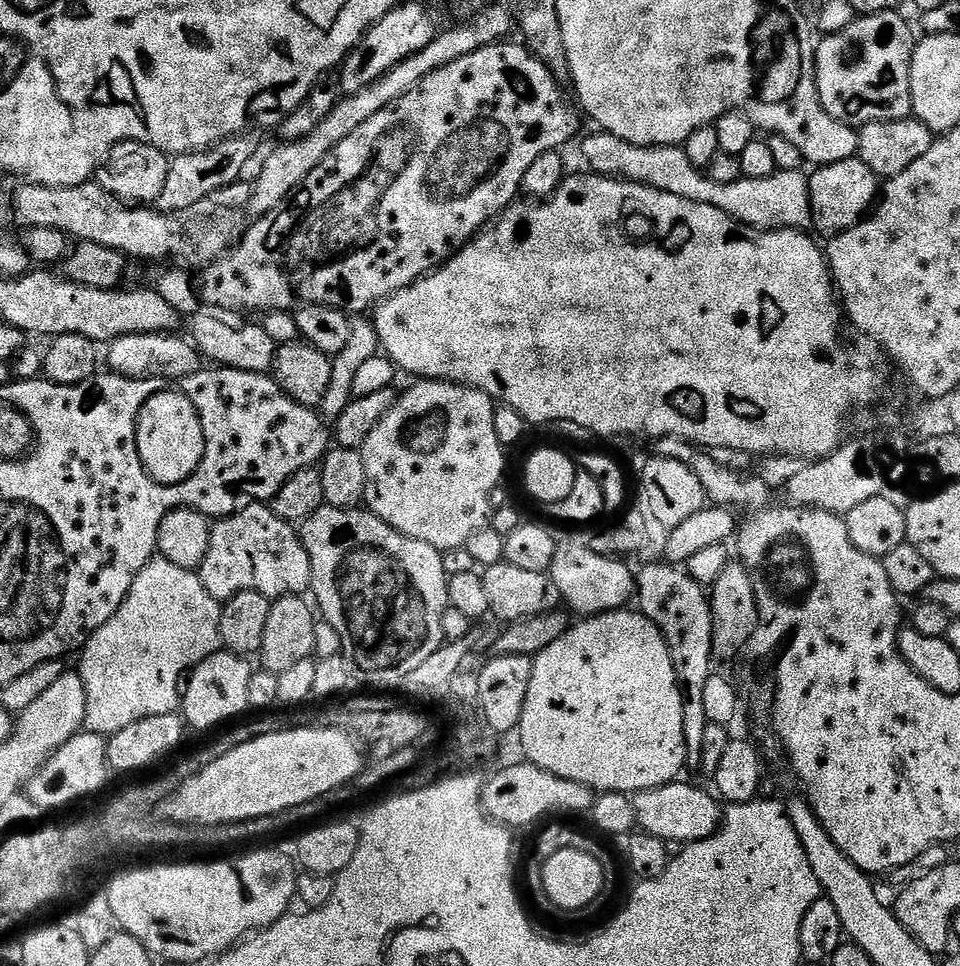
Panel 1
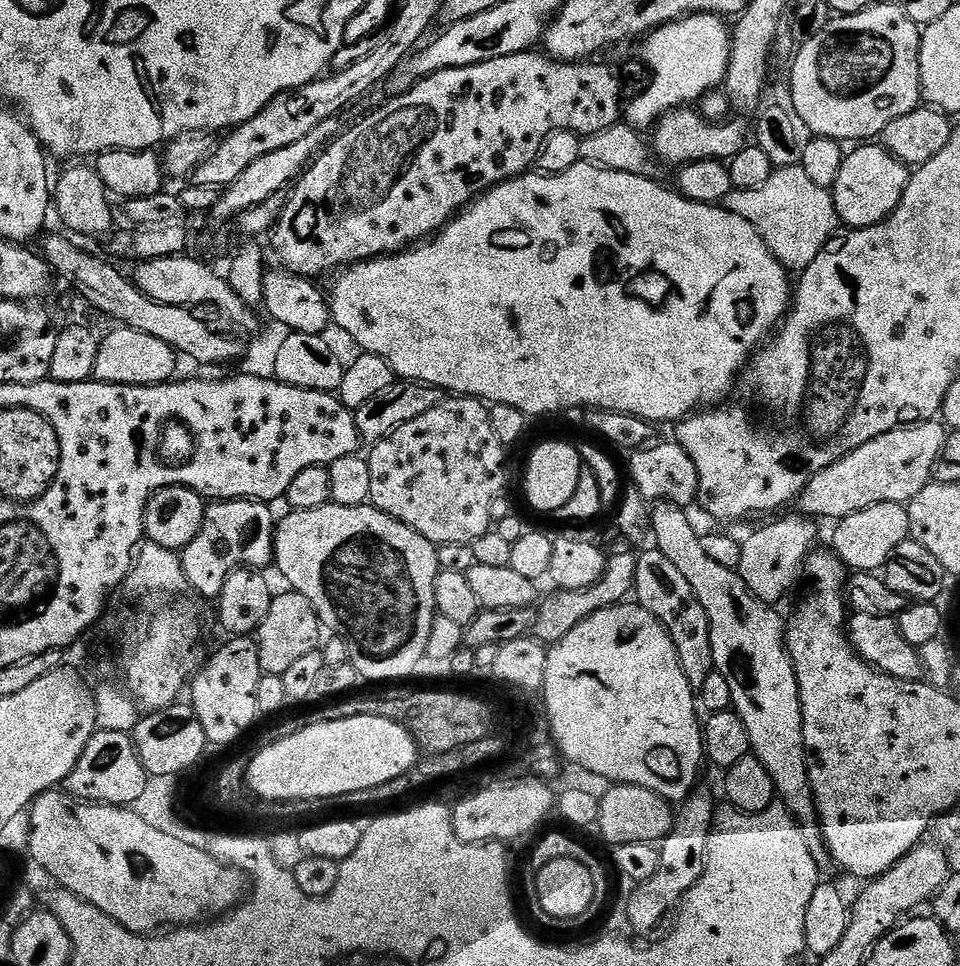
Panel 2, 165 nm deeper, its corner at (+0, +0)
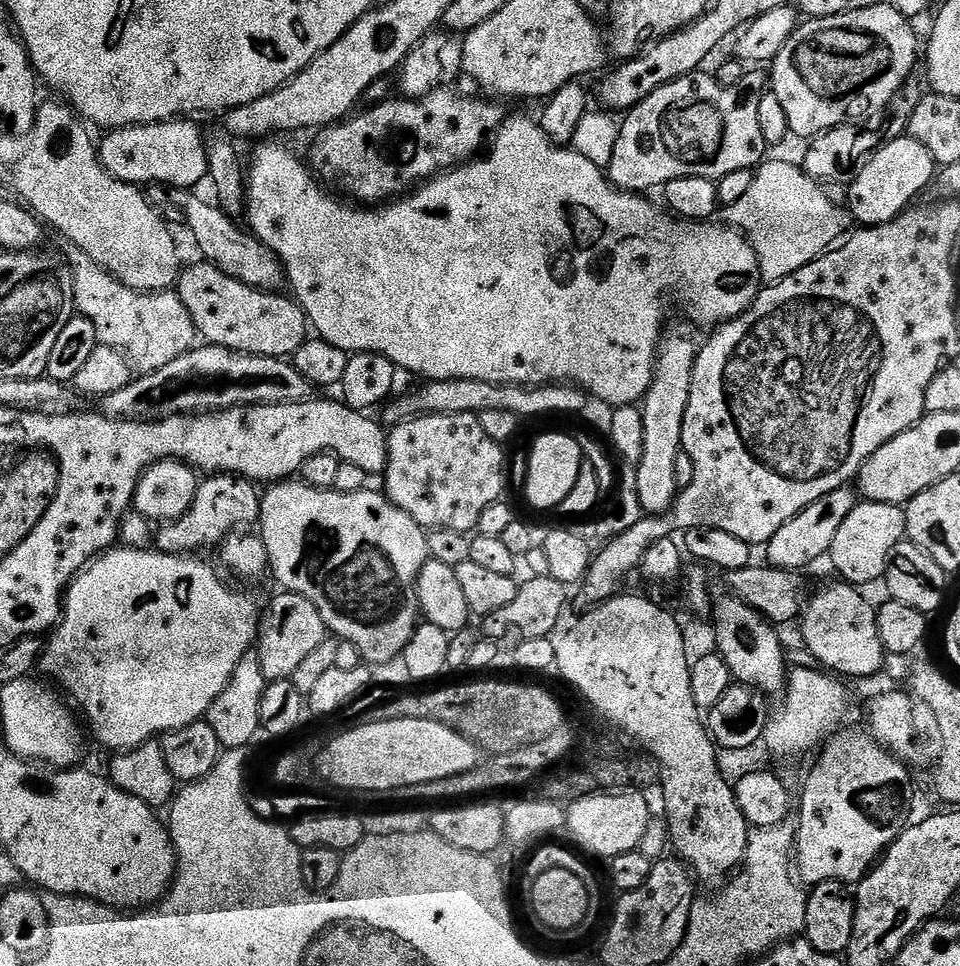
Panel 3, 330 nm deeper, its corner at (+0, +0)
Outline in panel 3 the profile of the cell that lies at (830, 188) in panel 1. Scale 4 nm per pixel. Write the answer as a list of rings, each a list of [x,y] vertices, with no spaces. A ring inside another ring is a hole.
[[[902,135],[884,144],[874,154],[874,158],[866,162],[862,174],[858,174],[849,187],[846,207],[857,225],[885,224],[906,211],[913,203],[911,200],[923,188],[925,191],[931,185],[937,171],[938,165],[930,150],[926,150],[926,146],[922,146],[922,142],[913,136]]]

